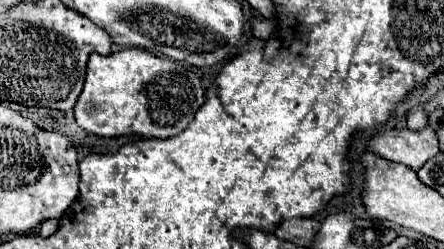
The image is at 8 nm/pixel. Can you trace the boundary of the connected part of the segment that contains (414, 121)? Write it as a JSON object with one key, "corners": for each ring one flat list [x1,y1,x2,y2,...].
{"corners":[[418,104,418,106,414,106,412,110,406,112,406,124,408,124,410,130,424,128,424,126,426,126,426,120,428,120,428,116,426,116,424,104]]}

